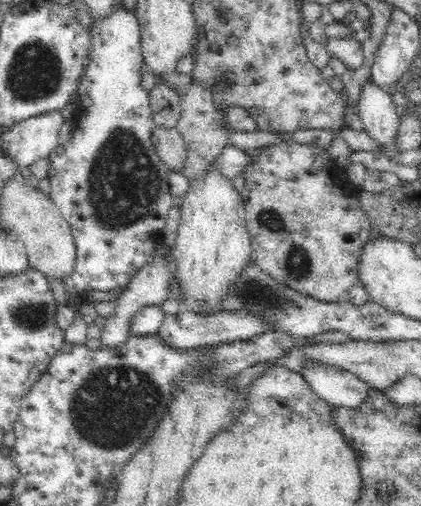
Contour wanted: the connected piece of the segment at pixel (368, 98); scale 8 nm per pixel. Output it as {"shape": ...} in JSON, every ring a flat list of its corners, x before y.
{"shape":[[366,78,360,93,357,114,364,125,363,130,384,148,394,149,394,136,399,128,400,117,391,94,379,84,374,84,371,78]]}

